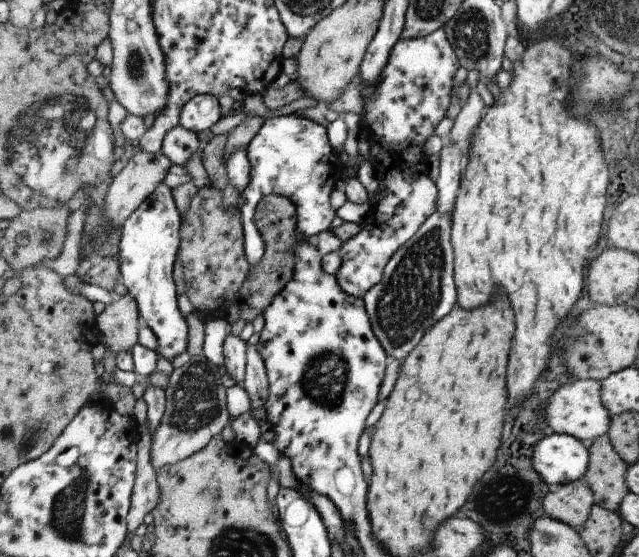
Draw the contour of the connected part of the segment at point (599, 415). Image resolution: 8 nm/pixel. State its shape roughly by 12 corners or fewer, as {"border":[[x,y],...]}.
{"border":[[571,379],[549,397],[547,423],[590,445],[613,416],[602,381]]}

